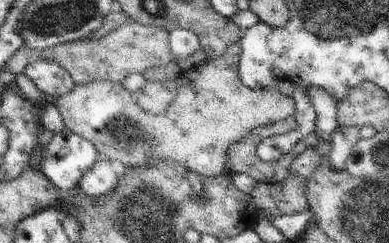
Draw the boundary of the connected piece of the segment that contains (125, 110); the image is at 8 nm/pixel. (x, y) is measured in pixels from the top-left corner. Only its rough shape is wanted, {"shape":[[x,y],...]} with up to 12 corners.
{"shape":[[238,42],[179,71],[156,115],[111,81],[52,100],[66,128],[127,168],[212,177],[228,146],[294,116],[239,80]]}

